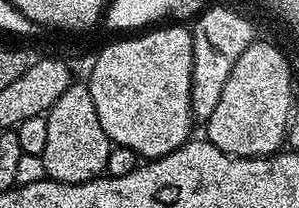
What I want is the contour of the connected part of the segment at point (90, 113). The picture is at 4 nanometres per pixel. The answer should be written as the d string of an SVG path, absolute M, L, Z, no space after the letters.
M74 81L55 100L49 113L44 115L47 124L47 146L41 159L46 179L67 184L79 184L92 178L102 177L106 173L108 154L111 143L107 132L103 132L103 124L99 124L99 116L95 112L95 100L91 100L91 92L84 81Z

